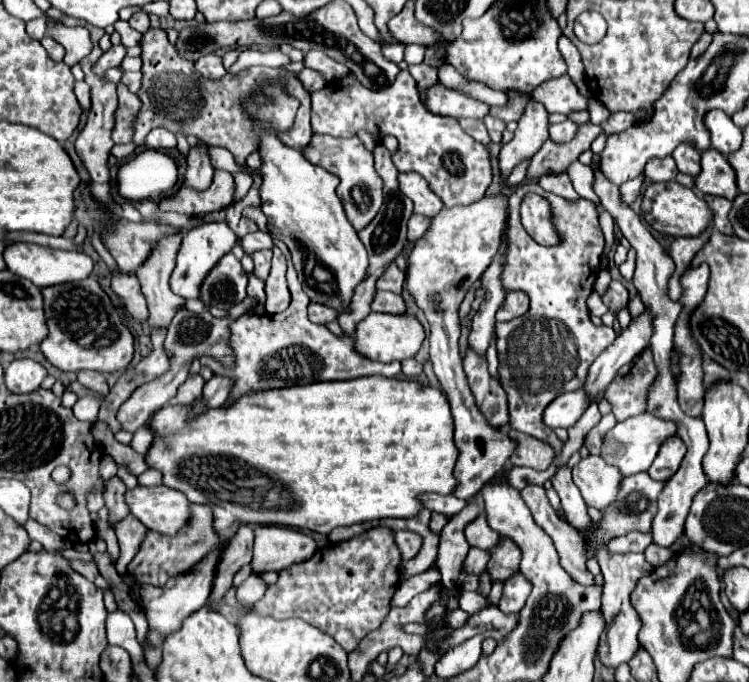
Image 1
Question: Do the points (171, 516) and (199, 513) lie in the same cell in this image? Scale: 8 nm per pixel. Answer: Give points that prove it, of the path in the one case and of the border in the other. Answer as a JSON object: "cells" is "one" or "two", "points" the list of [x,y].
{"cells":"two","points":[[147,529],[173,536],[188,523],[189,503]]}

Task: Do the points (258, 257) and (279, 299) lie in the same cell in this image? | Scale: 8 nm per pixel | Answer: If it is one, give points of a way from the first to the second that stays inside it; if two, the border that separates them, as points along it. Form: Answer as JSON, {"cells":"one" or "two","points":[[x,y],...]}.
{"cells":"two","points":[[265,281],[266,278],[268,278],[271,270],[271,259],[273,258],[272,249]]}

